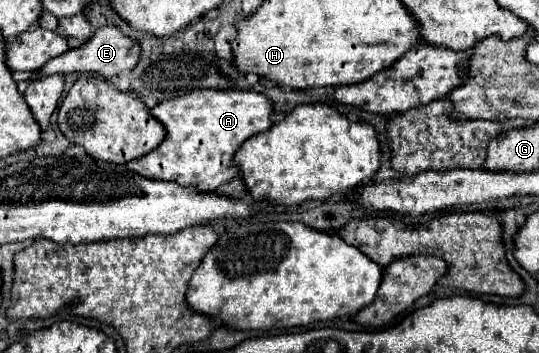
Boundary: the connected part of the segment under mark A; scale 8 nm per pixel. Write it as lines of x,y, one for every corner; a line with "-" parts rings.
195,89
178,99
158,103
152,115
166,127
166,141
144,157
130,161
128,169
148,179
176,181
182,187
196,185
200,191
216,191
240,173
234,155
242,143
274,125
274,103
256,91

